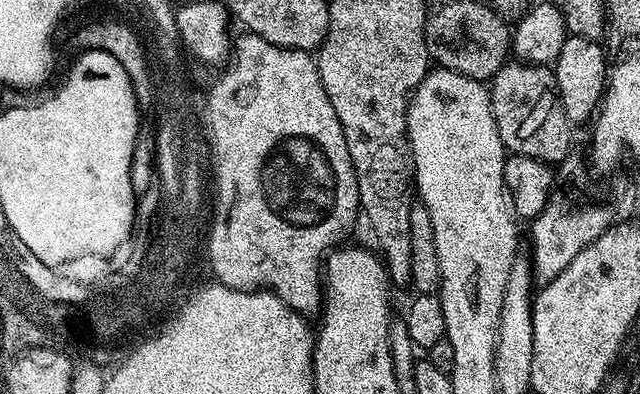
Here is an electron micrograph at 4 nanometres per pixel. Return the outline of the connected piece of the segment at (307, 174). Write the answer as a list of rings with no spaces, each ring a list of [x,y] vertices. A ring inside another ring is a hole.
[[[242,32],[242,35],[235,37],[232,42],[232,53],[225,63],[222,75],[214,82],[214,87],[210,90],[210,95],[205,96],[204,102],[211,107],[211,129],[214,131],[215,137],[215,149],[214,149],[214,169],[213,169],[213,183],[221,186],[221,198],[218,198],[218,204],[215,206],[217,211],[218,226],[215,226],[214,231],[214,266],[217,267],[218,273],[222,278],[226,279],[226,282],[233,283],[234,286],[255,286],[255,285],[269,285],[274,286],[278,293],[282,294],[284,299],[284,305],[290,306],[294,311],[303,316],[311,316],[310,314],[317,315],[320,307],[324,301],[324,274],[320,269],[320,260],[325,259],[326,255],[331,250],[335,249],[339,244],[347,241],[346,233],[354,226],[354,221],[359,221],[360,207],[358,204],[358,185],[356,184],[356,176],[354,175],[354,162],[348,156],[348,144],[344,140],[344,128],[340,128],[340,120],[336,120],[336,108],[332,108],[332,100],[328,100],[328,92],[324,92],[324,84],[320,80],[318,75],[318,63],[313,57],[305,50],[289,50],[288,48],[280,48],[279,46],[273,46],[268,44],[268,40],[264,40],[260,36],[251,34],[249,32]]]

